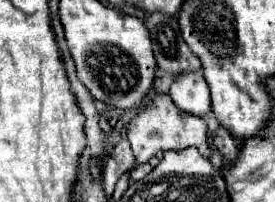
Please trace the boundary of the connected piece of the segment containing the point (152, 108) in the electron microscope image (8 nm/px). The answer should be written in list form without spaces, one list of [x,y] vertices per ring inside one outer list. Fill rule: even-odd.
[[[155,94],[155,98],[149,104],[139,108],[137,116],[133,116],[127,124],[127,138],[131,142],[133,158],[135,158],[129,172],[139,164],[149,162],[149,158],[155,156],[155,152],[161,152],[161,150],[183,150],[187,146],[195,146],[203,156],[209,158],[207,122],[203,118],[191,116],[183,110],[179,112],[179,108],[173,104],[169,94]]]

